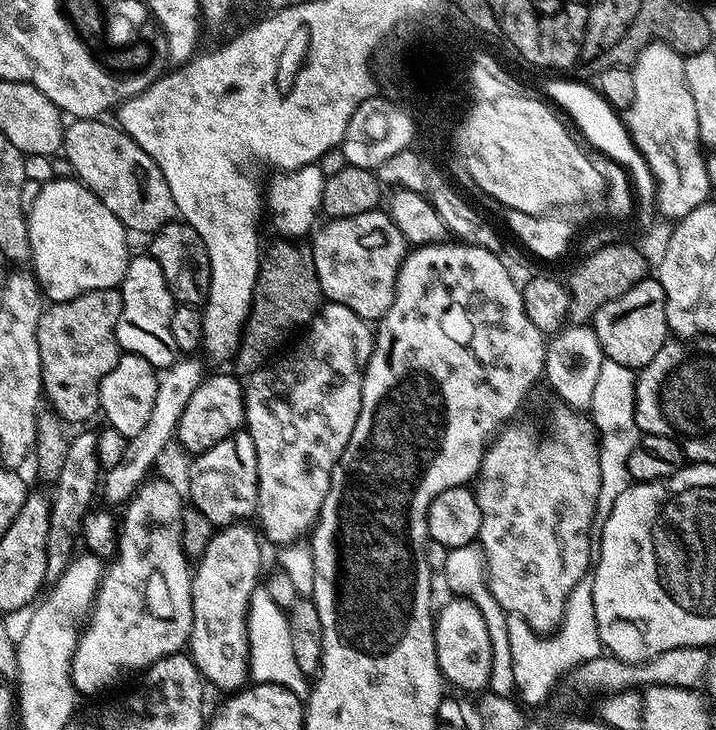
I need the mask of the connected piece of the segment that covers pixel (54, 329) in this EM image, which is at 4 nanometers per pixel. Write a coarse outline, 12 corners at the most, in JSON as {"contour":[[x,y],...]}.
{"contour":[[119,287],[49,303],[38,322],[51,411],[84,426],[122,349]]}

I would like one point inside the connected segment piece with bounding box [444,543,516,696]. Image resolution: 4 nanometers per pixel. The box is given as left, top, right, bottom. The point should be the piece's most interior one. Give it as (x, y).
(465, 571)

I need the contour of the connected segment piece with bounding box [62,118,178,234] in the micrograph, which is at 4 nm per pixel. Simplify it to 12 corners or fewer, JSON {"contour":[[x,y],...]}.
{"contour":[[104,118],[73,119],[62,155],[129,233],[177,219],[154,158]]}

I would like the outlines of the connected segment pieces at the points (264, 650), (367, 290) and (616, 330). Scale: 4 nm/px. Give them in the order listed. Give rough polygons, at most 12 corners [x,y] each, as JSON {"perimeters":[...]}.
{"perimeters":[[[257,587],[248,604],[248,671],[304,698],[288,615]],[[384,210],[310,240],[323,299],[379,322],[410,248]],[[659,279],[606,302],[590,326],[607,359],[646,367],[670,339]]]}

